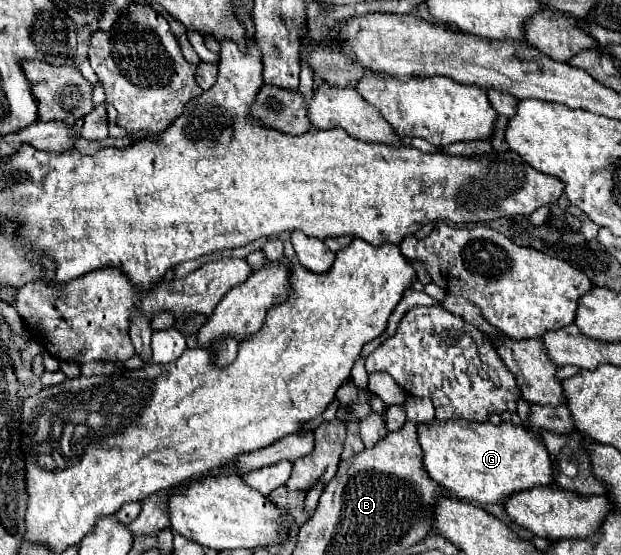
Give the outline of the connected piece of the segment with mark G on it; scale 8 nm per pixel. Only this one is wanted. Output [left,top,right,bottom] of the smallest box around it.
[418,419,552,503]

